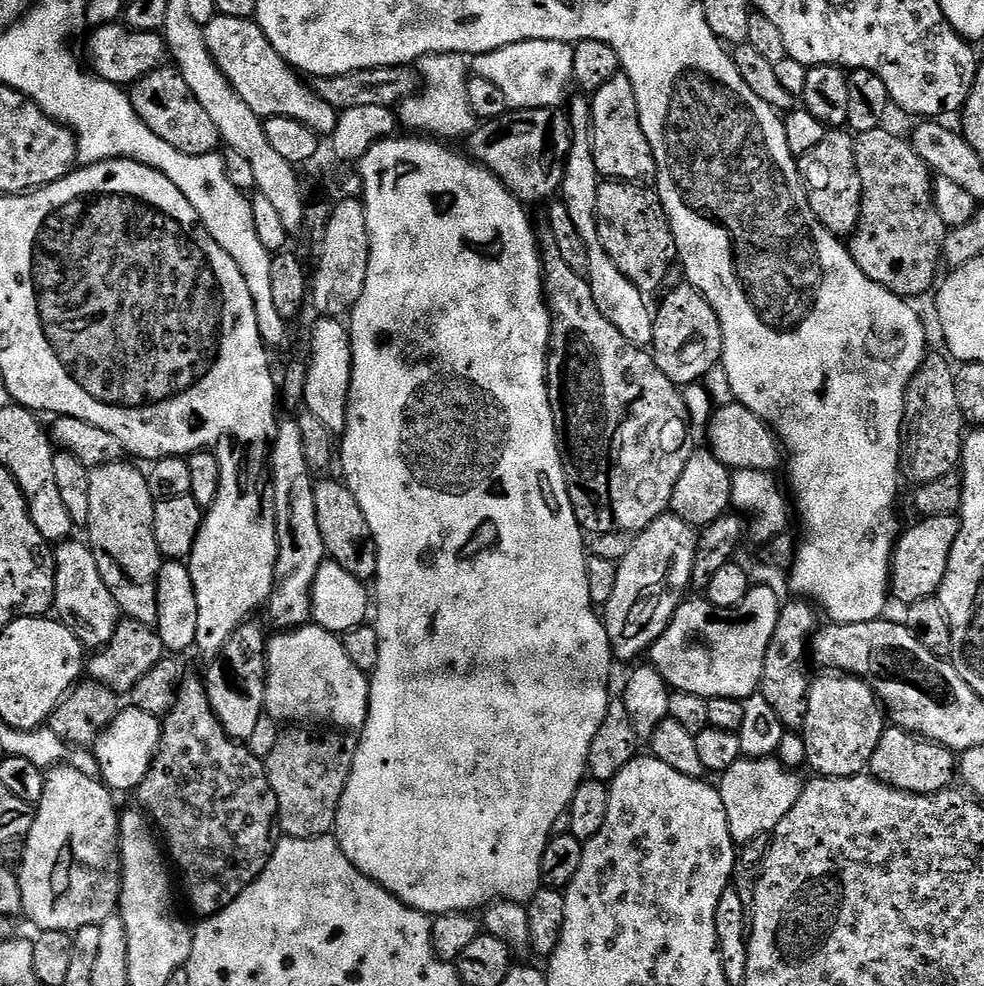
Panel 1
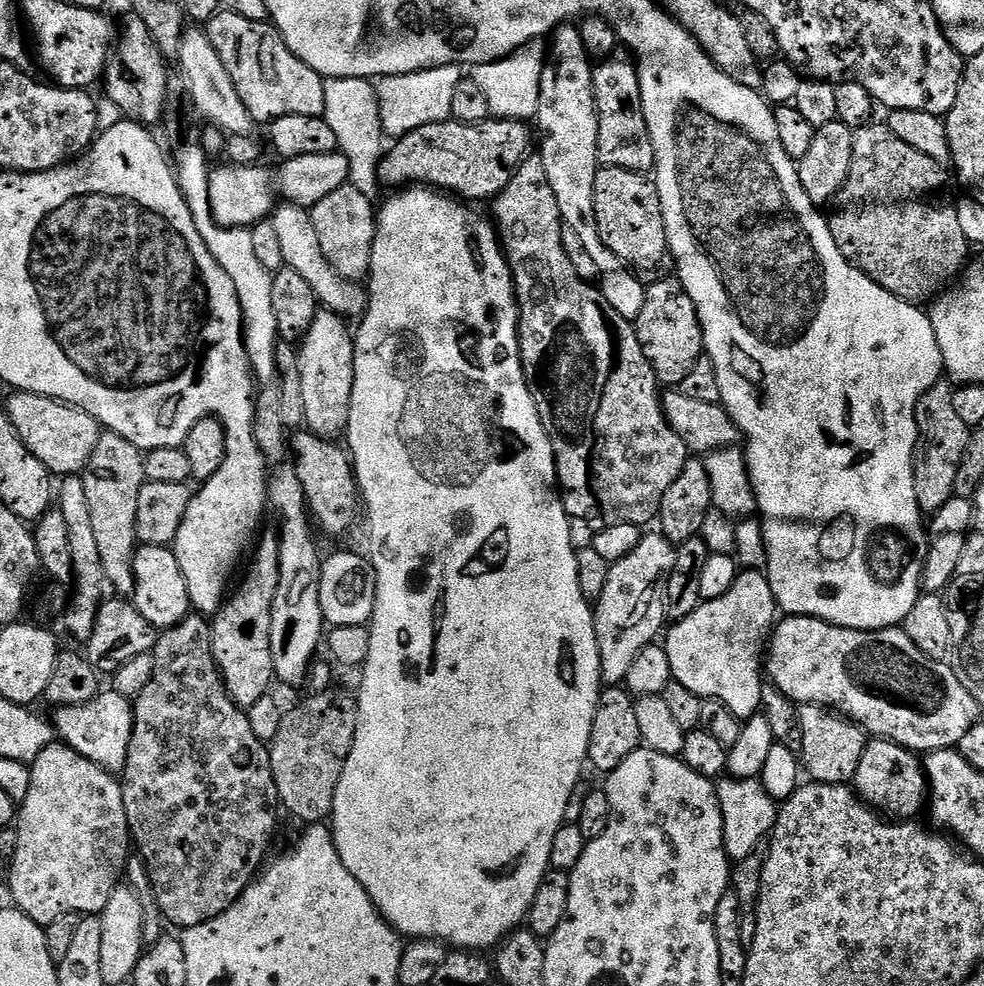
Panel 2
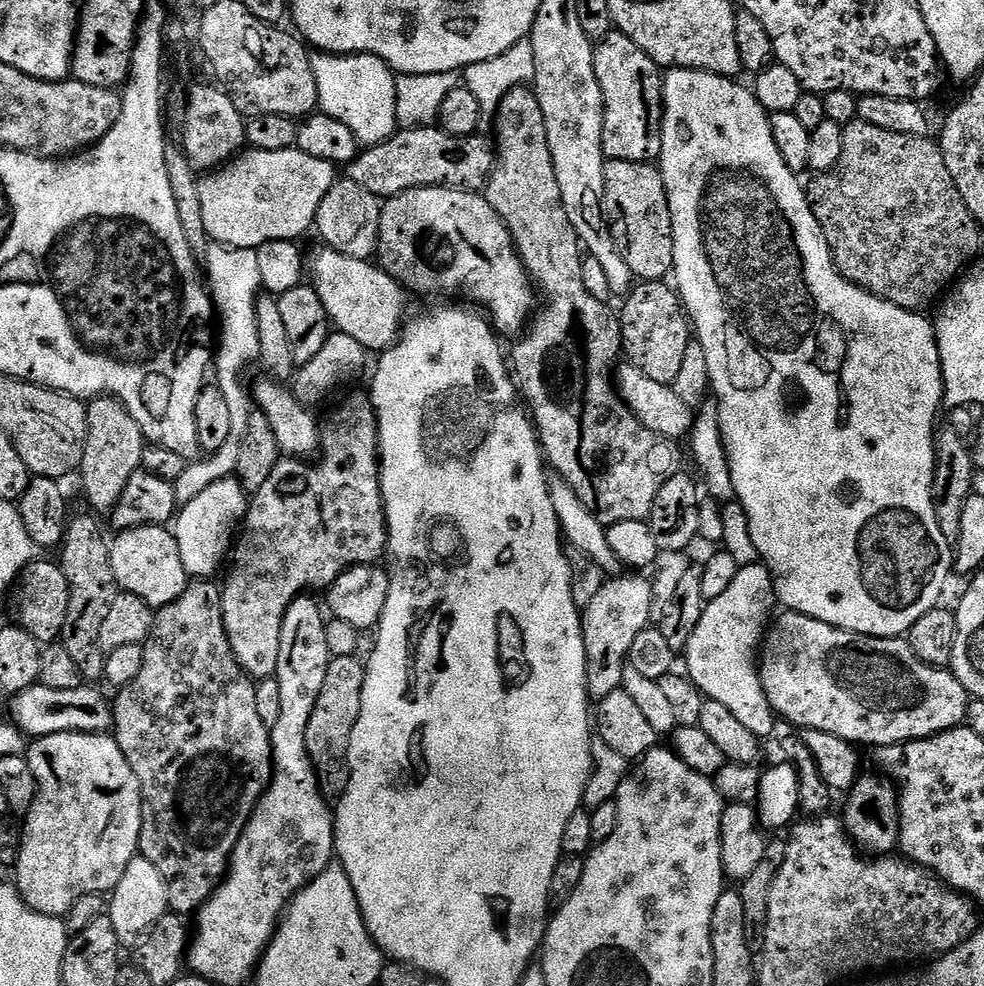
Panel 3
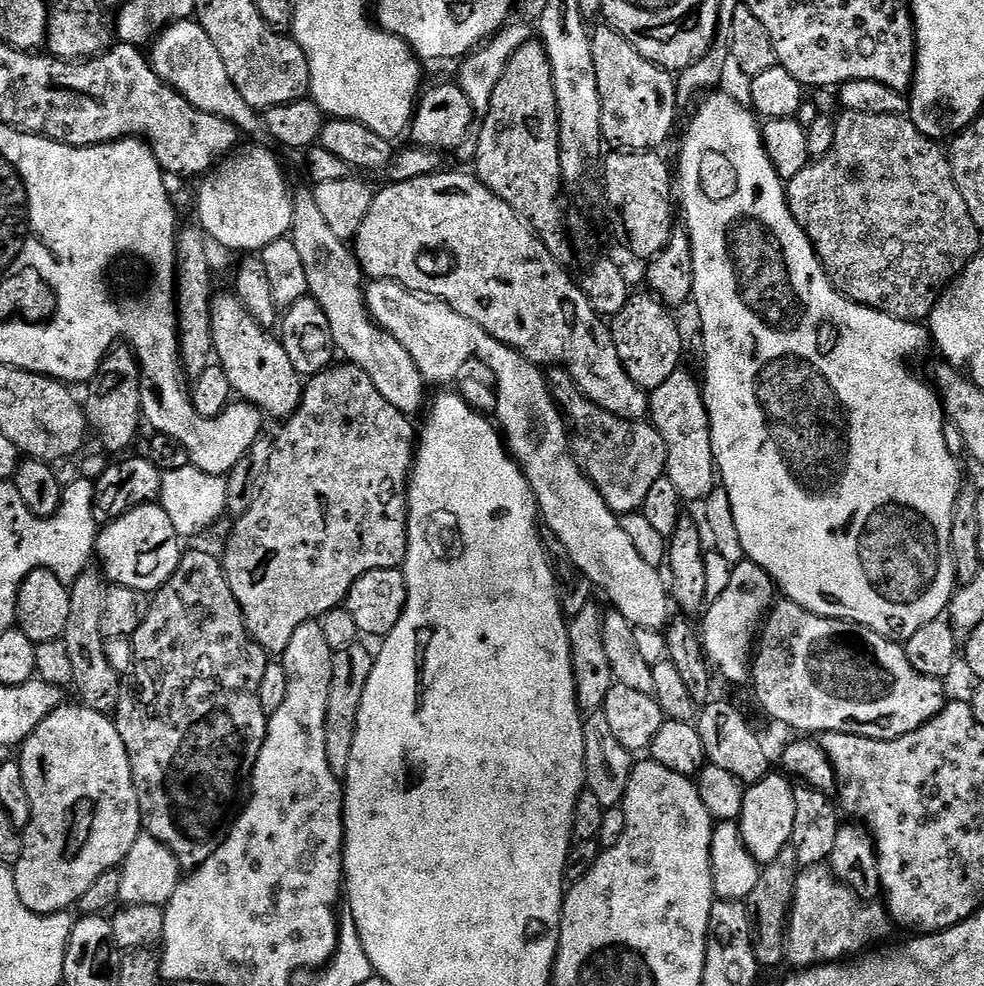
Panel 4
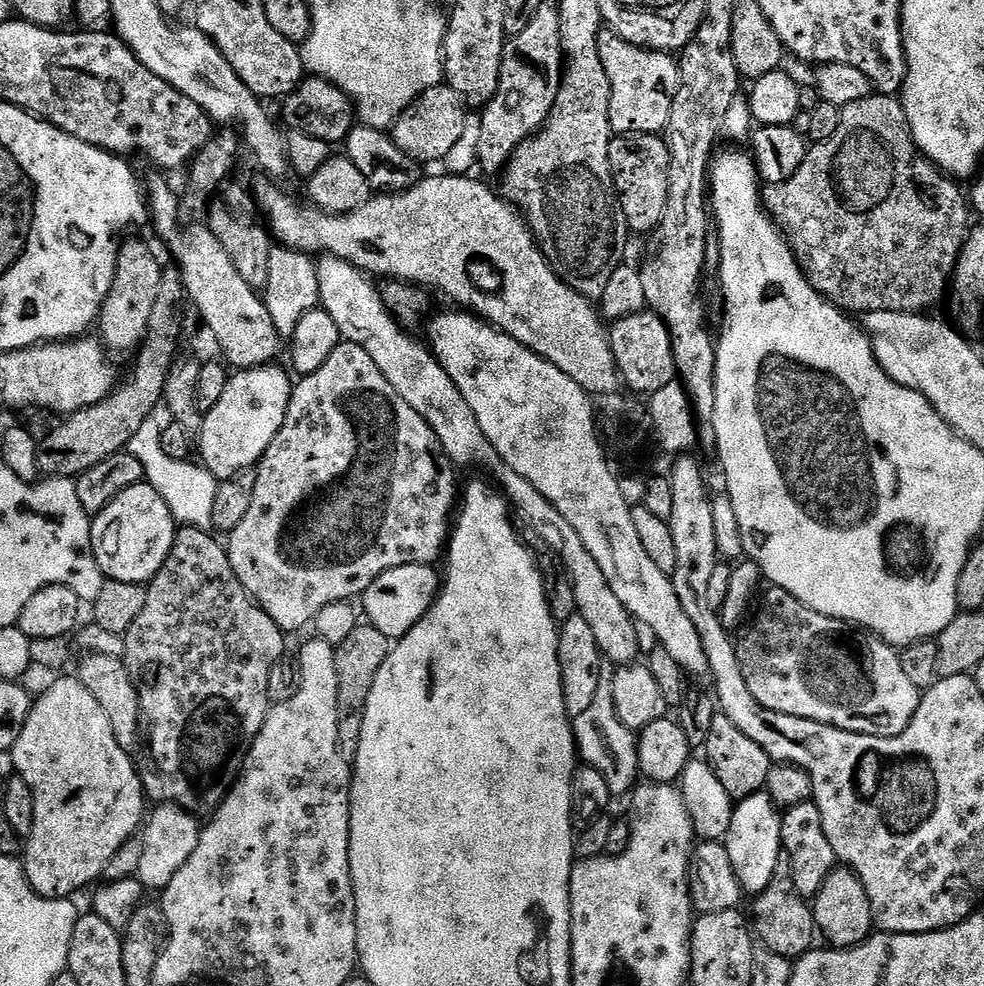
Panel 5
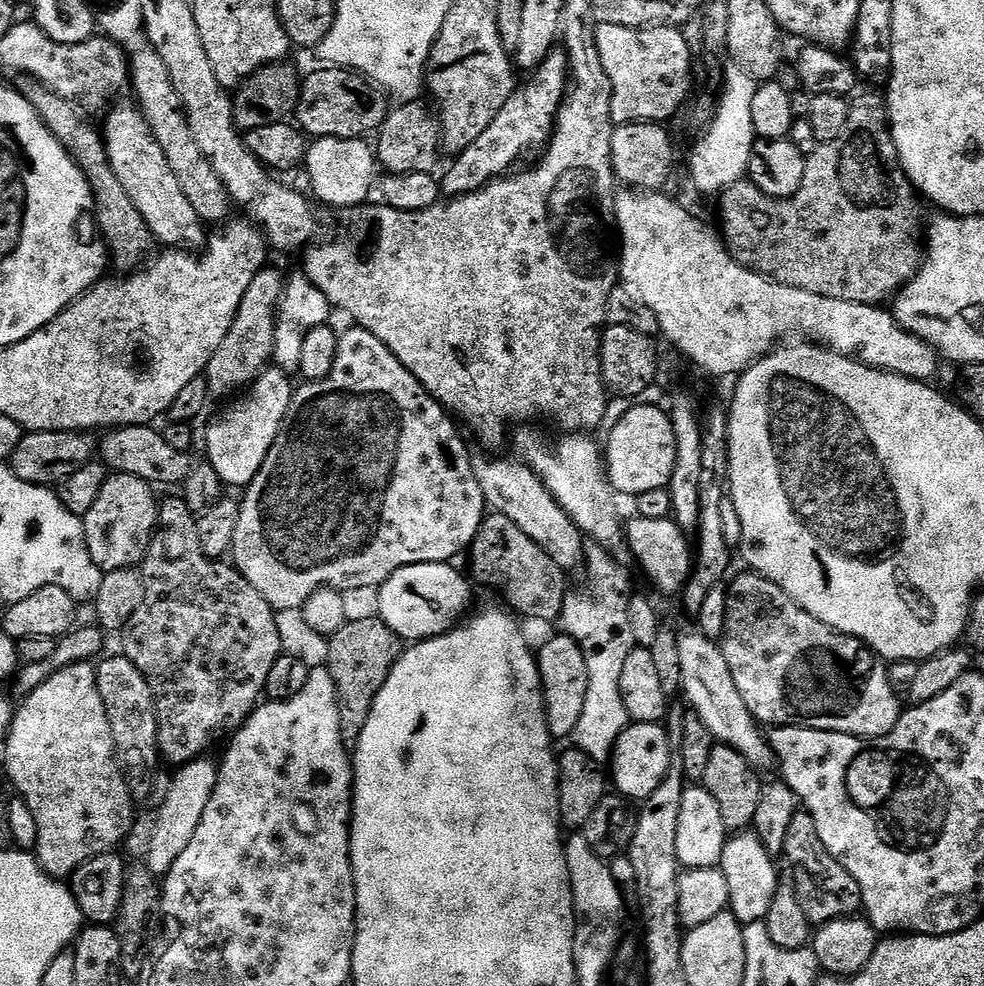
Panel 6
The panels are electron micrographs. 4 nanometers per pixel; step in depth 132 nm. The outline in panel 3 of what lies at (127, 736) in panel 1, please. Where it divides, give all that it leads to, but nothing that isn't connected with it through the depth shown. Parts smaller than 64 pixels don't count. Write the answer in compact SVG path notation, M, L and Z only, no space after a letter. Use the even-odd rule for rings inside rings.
M39 682L11 697L10 719L25 737L39 738L63 732L102 732L113 727L112 704L96 689L96 686L81 686L74 690L50 690Z

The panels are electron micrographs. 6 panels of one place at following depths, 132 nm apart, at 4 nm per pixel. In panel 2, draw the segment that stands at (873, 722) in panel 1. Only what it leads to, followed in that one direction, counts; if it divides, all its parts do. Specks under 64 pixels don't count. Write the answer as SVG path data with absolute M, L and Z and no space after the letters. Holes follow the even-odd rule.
M802 704L800 709L800 729L802 730L802 746L798 756L802 768L808 772L817 784L848 784L858 770L858 762L862 762L862 754L866 743L866 733L859 724L852 723L846 716L827 708L819 708L816 704Z

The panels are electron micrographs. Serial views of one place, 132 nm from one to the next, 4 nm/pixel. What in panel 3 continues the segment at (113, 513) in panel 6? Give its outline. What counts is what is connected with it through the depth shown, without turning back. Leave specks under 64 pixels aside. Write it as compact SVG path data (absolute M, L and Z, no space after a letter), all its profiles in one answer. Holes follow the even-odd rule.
M151 524L119 533L111 541L108 553L114 566L114 578L123 591L138 594L154 610L174 602L190 583L188 571L182 566L175 535L167 527Z

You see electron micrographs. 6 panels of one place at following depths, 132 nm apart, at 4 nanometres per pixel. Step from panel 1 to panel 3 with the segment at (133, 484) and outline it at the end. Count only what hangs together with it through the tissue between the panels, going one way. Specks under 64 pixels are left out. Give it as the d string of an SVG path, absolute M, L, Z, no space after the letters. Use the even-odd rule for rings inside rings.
M98 396L89 399L86 407L88 410L86 450L82 454L78 477L80 476L80 484L84 487L84 496L97 508L95 511L108 514L122 496L122 490L126 490L130 474L141 471L142 450L146 441L130 410L126 410L123 402L116 397Z

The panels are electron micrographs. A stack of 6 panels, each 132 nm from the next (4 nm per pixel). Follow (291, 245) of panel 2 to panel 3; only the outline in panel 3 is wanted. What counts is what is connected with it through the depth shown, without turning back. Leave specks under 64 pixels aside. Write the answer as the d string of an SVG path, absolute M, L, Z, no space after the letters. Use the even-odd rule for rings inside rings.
M321 247L316 261L311 261L310 276L322 306L326 306L331 327L350 334L369 353L379 354L396 343L405 323L405 289L375 263L338 254L330 247Z

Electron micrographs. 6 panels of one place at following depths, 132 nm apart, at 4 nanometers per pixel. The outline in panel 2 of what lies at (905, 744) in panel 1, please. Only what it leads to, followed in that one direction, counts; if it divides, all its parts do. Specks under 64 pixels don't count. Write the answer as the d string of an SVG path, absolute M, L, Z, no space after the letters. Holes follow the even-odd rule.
M872 738L865 743L862 762L851 783L854 791L870 808L892 822L912 822L926 808L928 775L924 773L921 757L893 740Z

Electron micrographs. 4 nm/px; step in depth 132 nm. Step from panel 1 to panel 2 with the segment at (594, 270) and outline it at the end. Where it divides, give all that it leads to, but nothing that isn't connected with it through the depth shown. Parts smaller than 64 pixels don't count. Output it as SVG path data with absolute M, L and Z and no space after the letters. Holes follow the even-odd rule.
M575 23L561 24L551 33L544 57L542 82L538 94L538 110L534 124L540 127L544 137L539 137L538 155L546 170L546 178L558 198L558 210L565 225L582 238L586 254L594 258L598 273L598 287L604 293L606 302L622 314L622 318L635 321L642 310L645 281L629 270L617 256L602 242L594 210L594 178L601 167L598 158L598 110L594 98L593 61L586 46L582 46L582 34Z

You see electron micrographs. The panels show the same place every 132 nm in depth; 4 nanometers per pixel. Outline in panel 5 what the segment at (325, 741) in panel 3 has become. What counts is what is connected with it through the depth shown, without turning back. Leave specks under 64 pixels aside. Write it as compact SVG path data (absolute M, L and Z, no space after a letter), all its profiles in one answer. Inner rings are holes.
M364 622L354 630L354 634L350 634L350 638L346 638L346 642L335 645L335 649L338 666L338 742L342 758L346 759L358 754L366 702L370 698L374 678L378 678L378 670L382 670L382 662L386 662L388 657L390 641L382 630Z

